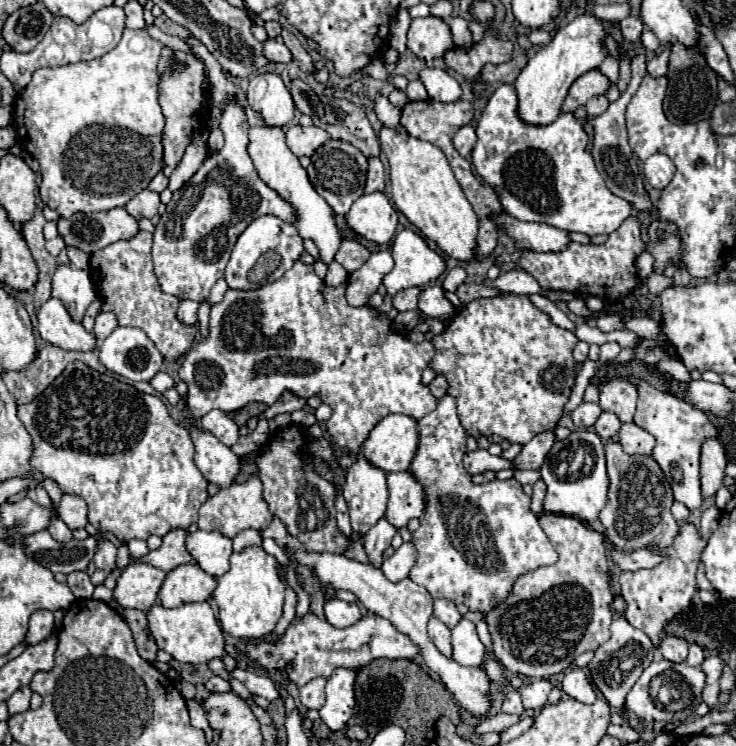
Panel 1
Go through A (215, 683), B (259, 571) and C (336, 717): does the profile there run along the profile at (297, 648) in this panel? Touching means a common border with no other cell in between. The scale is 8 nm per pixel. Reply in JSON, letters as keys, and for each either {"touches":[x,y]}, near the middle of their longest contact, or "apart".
{"A":"apart","B":{"touches":[263,636]},"C":{"touches":[339,668]}}

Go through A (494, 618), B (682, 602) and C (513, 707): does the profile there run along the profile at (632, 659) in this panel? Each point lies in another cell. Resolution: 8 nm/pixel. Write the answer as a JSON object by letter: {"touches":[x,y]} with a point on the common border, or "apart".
{"A":{"touches":[608,635]},"B":{"touches":[640,629]},"C":"apart"}

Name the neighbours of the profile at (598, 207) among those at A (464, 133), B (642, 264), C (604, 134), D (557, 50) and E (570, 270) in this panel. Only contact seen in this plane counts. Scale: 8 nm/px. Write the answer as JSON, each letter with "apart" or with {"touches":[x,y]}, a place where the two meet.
{"A":{"touches":[475,142]},"B":"apart","C":{"touches":[605,182]},"D":{"touches":[523,118]},"E":{"touches":[619,226]}}

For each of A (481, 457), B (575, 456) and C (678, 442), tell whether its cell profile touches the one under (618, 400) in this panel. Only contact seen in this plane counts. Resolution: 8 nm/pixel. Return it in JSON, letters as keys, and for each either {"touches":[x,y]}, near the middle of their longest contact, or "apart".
{"A":"apart","B":"apart","C":{"touches":[637,395]}}

